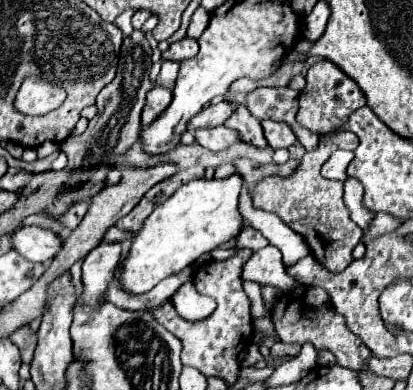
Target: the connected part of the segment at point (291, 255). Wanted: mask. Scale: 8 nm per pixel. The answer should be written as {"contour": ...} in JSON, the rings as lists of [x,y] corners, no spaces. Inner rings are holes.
{"contour":[[[246,187],[240,192],[240,210],[244,218],[244,226],[252,226],[254,230],[262,232],[270,246],[276,246],[282,252],[284,264],[294,264],[304,254],[308,254],[306,242],[292,232],[276,214],[268,214],[264,210],[256,210],[250,204],[250,194]]]}

